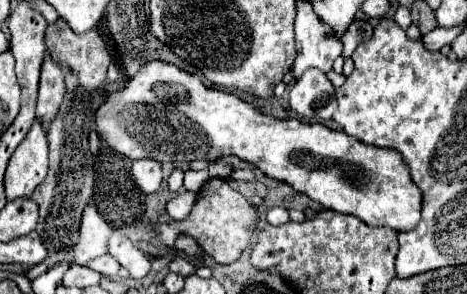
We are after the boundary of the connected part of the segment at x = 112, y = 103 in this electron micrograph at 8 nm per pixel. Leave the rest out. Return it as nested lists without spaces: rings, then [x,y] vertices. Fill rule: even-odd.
[[[150,61],[150,63],[144,63],[142,69],[136,73],[136,77],[122,89],[122,91],[116,91],[116,93],[110,93],[106,97],[106,103],[98,109],[96,113],[96,131],[98,135],[120,155],[126,155],[130,159],[154,159],[158,163],[190,163],[194,159],[206,159],[206,161],[218,161],[222,157],[228,157],[228,155],[234,155],[246,163],[252,163],[254,167],[258,167],[264,175],[268,175],[270,179],[276,179],[276,181],[284,181],[288,185],[292,185],[298,193],[304,193],[308,195],[312,201],[320,203],[322,207],[326,209],[332,209],[332,211],[338,211],[338,213],[346,213],[346,215],[356,215],[358,219],[362,219],[366,225],[370,227],[378,227],[378,225],[388,225],[396,231],[410,231],[414,229],[414,225],[420,221],[420,207],[422,207],[422,193],[420,189],[414,185],[414,181],[410,179],[410,173],[408,173],[408,167],[406,163],[402,161],[400,153],[394,151],[394,149],[384,149],[384,147],[374,147],[374,145],[364,145],[360,143],[358,139],[346,135],[344,131],[332,131],[328,127],[324,127],[322,123],[304,123],[304,121],[298,121],[298,119],[276,119],[272,115],[266,115],[266,113],[260,113],[254,105],[242,101],[238,95],[234,93],[226,93],[226,91],[218,91],[218,89],[208,89],[202,79],[198,75],[192,75],[172,63],[162,63],[162,61]]]

